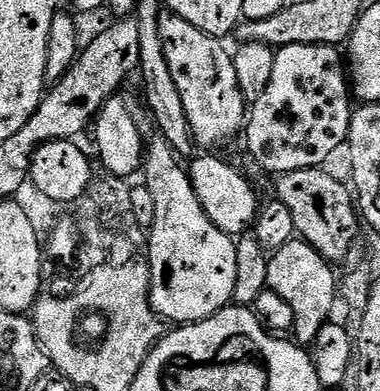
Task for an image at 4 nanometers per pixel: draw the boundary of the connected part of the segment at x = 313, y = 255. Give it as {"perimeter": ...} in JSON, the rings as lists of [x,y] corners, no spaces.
{"perimeter":[[[295,237],[281,249],[269,256],[267,288],[275,291],[286,302],[288,310],[294,314],[293,338],[302,345],[313,345],[323,325],[331,322],[335,301],[340,295],[340,279],[334,276],[331,260],[312,246],[311,243]]]}

